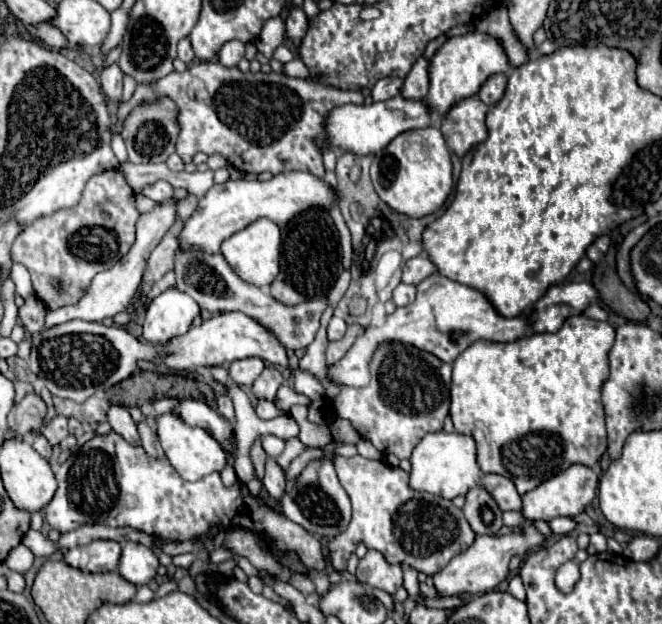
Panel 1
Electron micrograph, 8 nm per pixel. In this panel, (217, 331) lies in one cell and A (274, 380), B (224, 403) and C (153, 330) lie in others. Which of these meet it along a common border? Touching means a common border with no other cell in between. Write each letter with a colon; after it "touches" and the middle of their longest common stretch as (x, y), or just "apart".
A: touches (274, 365)
B: apart
C: touches (177, 336)

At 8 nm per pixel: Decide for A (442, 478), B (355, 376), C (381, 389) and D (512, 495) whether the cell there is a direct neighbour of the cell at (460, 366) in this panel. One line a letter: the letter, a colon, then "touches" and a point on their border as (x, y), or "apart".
A: touches (476, 449)
B: touches (492, 341)
C: touches (449, 390)
D: touches (509, 478)

